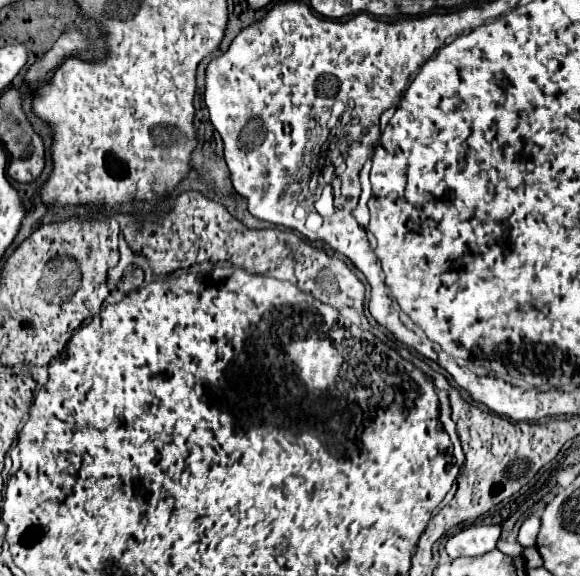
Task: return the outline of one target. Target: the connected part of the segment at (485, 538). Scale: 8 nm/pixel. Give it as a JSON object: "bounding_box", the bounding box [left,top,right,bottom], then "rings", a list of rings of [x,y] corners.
{"bounding_box":[446,525,500,559],"rings":[[[470,525],[448,539],[446,551],[452,559],[456,557],[478,557],[496,549],[500,537],[500,525]]]}

